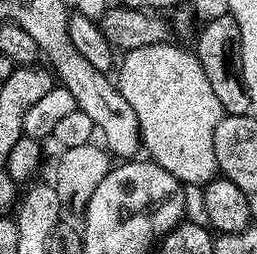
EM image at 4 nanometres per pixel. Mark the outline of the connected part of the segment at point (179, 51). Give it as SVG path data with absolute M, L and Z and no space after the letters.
M171 41L158 44L146 44L146 48L134 48L119 59L120 78L118 85L122 96L134 108L134 116L138 116L140 124L140 141L143 149L148 150L147 157L158 163L170 176L174 176L184 185L205 187L217 177L218 167L214 156L214 128L224 119L222 104L218 104L218 96L210 88L210 80L206 80L206 72L202 72L202 64L196 59L191 49L183 50L180 46L172 46Z

